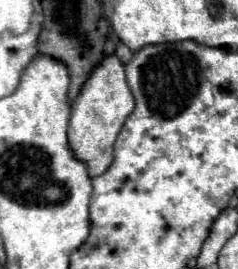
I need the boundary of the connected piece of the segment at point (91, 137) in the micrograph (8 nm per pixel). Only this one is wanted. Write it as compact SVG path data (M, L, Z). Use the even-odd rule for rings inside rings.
M104 55L104 59L92 69L90 77L82 85L80 95L72 103L72 117L68 123L68 141L74 155L88 163L90 177L102 175L112 163L112 147L124 121L134 111L134 95L126 83L124 63L116 55Z

